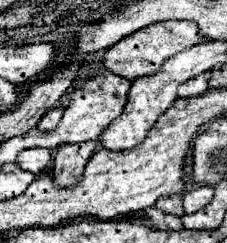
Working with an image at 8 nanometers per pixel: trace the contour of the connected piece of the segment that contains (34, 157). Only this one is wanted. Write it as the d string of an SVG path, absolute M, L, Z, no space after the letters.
M27 148L23 152L19 152L17 156L17 164L23 170L29 170L33 174L41 174L51 170L51 152L47 152L45 148Z

